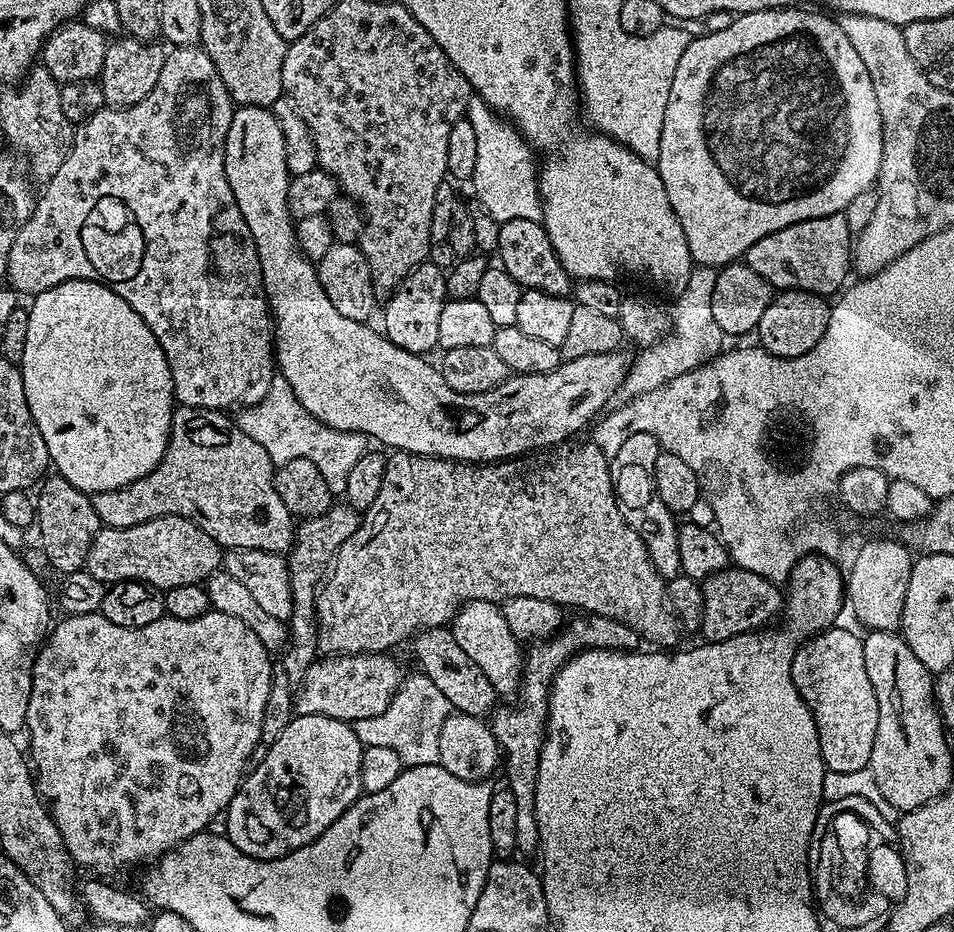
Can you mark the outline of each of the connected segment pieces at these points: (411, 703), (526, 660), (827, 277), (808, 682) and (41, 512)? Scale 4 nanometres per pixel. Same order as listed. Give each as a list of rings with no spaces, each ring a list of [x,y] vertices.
[[[422,674],[409,675],[396,696],[374,718],[362,718],[355,721],[354,727],[361,744],[365,748],[370,746],[386,746],[386,750],[394,750],[398,754],[401,765],[413,768],[414,766],[426,766],[427,764],[438,764],[438,734],[442,730],[442,722],[450,714],[448,700],[432,686],[430,678]]]
[[[576,614],[573,615],[576,616],[567,621],[563,625],[563,627],[560,629],[559,633],[557,635],[552,635],[546,640],[541,640],[539,642],[533,643],[531,645],[532,648],[529,650],[527,649],[526,655],[523,657],[523,676],[520,677],[520,687],[518,691],[518,699],[520,698],[520,701],[517,702],[517,704],[510,704],[514,702],[508,702],[505,704],[508,704],[503,708],[503,706],[497,707],[495,711],[493,711],[491,717],[490,717],[490,727],[492,729],[492,732],[496,736],[496,741],[500,743],[500,750],[502,753],[502,764],[503,767],[508,767],[508,780],[506,780],[506,787],[509,788],[510,791],[514,794],[514,802],[518,802],[518,815],[517,815],[517,837],[518,837],[518,842],[516,843],[517,849],[522,853],[524,852],[533,852],[535,853],[537,849],[539,849],[540,846],[540,835],[538,834],[538,822],[536,821],[536,815],[534,814],[534,794],[536,793],[536,783],[538,782],[538,766],[540,765],[540,751],[542,750],[542,746],[544,745],[544,733],[546,731],[546,728],[543,727],[540,724],[540,716],[536,716],[536,704],[544,704],[544,684],[552,684],[551,682],[548,681],[548,672],[554,673],[554,675],[558,674],[558,670],[563,666],[564,661],[566,659],[566,653],[564,653],[564,640],[572,640],[572,649],[571,651],[573,653],[578,653],[584,651],[586,648],[611,648],[613,650],[620,650],[625,647],[624,640],[633,640],[635,641],[637,639],[636,632],[634,631],[633,628],[630,626],[626,626],[622,622],[618,622],[614,618],[606,618],[605,616],[594,616],[591,614]]]
[[[835,212],[829,216],[823,216],[822,218],[814,218],[813,220],[803,220],[798,222],[794,226],[786,226],[782,230],[778,230],[774,234],[766,234],[766,238],[758,238],[758,242],[754,242],[754,246],[750,246],[748,255],[746,257],[746,263],[750,266],[750,270],[754,270],[754,274],[762,274],[762,278],[766,283],[772,285],[776,290],[791,290],[797,288],[803,292],[812,292],[816,296],[822,296],[825,298],[831,297],[833,294],[839,293],[841,289],[845,287],[848,272],[850,276],[850,269],[852,268],[852,245],[854,243],[854,234],[850,230],[850,226],[846,226],[846,218],[843,212]]]
[[[833,626],[817,632],[807,642],[801,643],[792,659],[792,677],[798,694],[806,702],[818,730],[820,753],[824,767],[830,772],[862,770],[870,762],[870,750],[874,750],[874,734],[878,730],[878,698],[866,678],[866,654],[863,639],[848,628]]]
[[[58,474],[49,475],[39,488],[40,496],[35,497],[34,528],[35,531],[40,531],[40,548],[44,551],[49,566],[57,568],[57,573],[60,574],[81,571],[86,562],[86,554],[90,554],[90,542],[94,542],[102,527],[98,514],[94,514],[92,496],[70,486],[70,482],[66,482],[66,478]]]

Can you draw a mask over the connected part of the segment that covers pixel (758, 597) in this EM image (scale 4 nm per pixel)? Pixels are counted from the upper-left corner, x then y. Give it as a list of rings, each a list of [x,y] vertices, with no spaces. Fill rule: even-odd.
[[[735,566],[724,568],[718,574],[703,581],[702,587],[704,590],[704,613],[698,632],[699,635],[704,635],[705,641],[714,644],[721,644],[723,640],[734,640],[747,632],[761,631],[765,626],[771,625],[775,621],[772,619],[776,615],[778,617],[781,615],[786,599],[785,593],[771,580],[762,578],[762,574],[750,574],[750,570],[742,570]]]

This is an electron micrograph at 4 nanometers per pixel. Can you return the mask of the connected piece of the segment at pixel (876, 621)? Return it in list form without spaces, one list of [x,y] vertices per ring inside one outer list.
[[[872,540],[862,545],[852,560],[852,569],[846,572],[847,603],[850,608],[852,604],[857,622],[868,632],[894,632],[902,622],[902,606],[906,602],[906,586],[910,582],[914,556],[907,544],[896,540]]]

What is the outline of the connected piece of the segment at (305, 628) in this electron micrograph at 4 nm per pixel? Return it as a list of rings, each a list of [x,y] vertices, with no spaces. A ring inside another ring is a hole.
[[[333,503],[326,514],[310,516],[299,521],[296,529],[296,540],[292,543],[291,552],[287,553],[288,577],[290,578],[290,594],[292,609],[286,621],[288,626],[288,642],[282,653],[282,666],[286,670],[286,678],[293,686],[304,683],[306,670],[318,658],[320,639],[316,625],[316,598],[320,594],[320,586],[324,583],[338,550],[358,530],[361,513],[356,512],[349,504]]]

